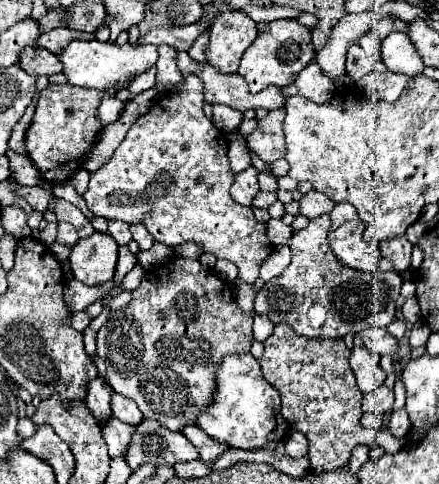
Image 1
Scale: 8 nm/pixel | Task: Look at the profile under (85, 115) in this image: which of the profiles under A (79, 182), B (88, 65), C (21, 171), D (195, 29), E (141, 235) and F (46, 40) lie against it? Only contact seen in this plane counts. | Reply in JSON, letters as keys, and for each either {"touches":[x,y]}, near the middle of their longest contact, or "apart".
{"A":{"touches":[75,170]},"B":{"touches":[86,87]},"C":{"touches":[35,166]},"D":"apart","E":"apart","F":"apart"}

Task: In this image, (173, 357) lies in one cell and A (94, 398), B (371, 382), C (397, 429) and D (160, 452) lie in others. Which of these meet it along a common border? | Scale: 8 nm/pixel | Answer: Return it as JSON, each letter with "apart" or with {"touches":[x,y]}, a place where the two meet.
{"A":{"touches":[109,385]},"B":"apart","C":"apart","D":{"touches":[163,426]}}

